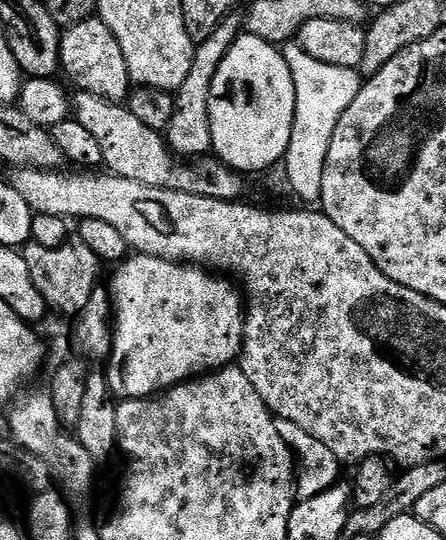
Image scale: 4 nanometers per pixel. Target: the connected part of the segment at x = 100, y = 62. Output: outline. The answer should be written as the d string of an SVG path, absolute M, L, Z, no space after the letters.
M91 17L75 27L68 27L62 31L62 44L58 54L61 70L78 86L79 92L87 91L96 97L106 99L110 103L121 104L132 90L130 74L120 53L120 45L116 37L102 20Z

